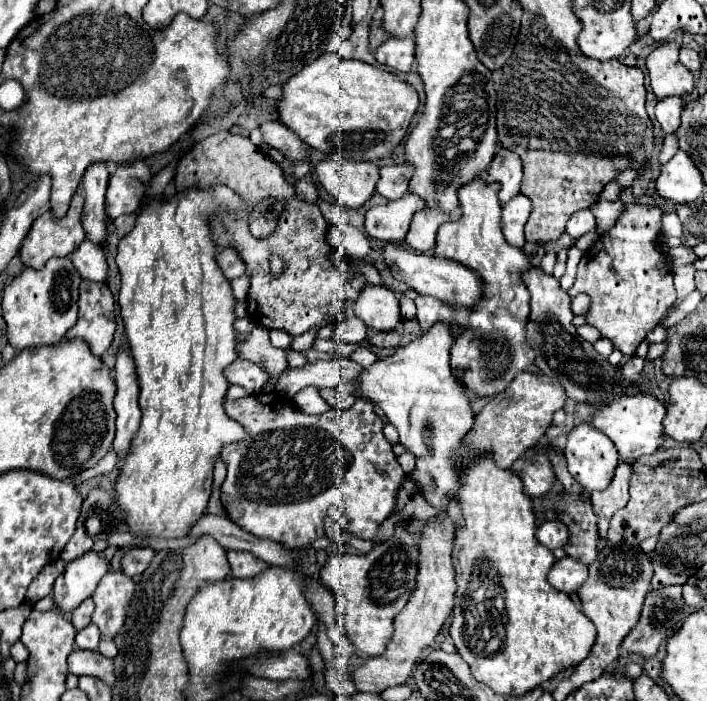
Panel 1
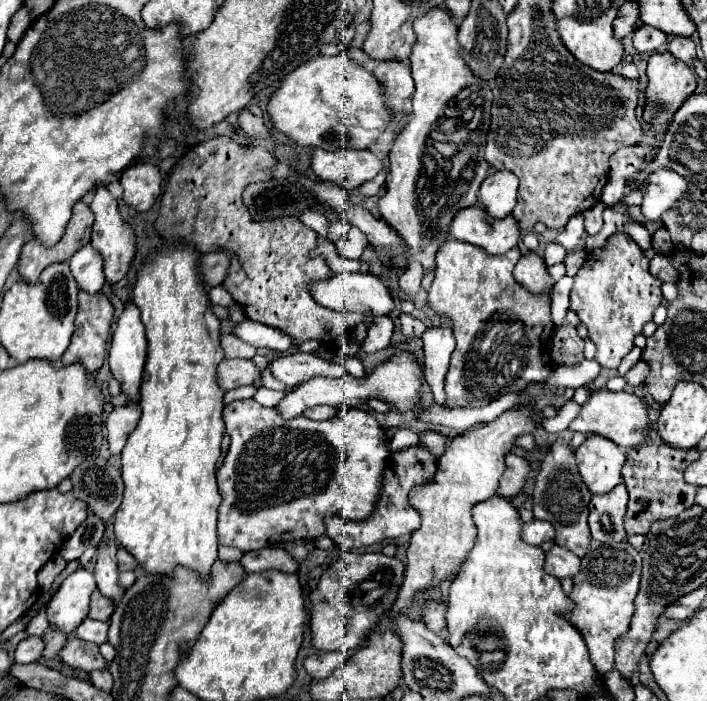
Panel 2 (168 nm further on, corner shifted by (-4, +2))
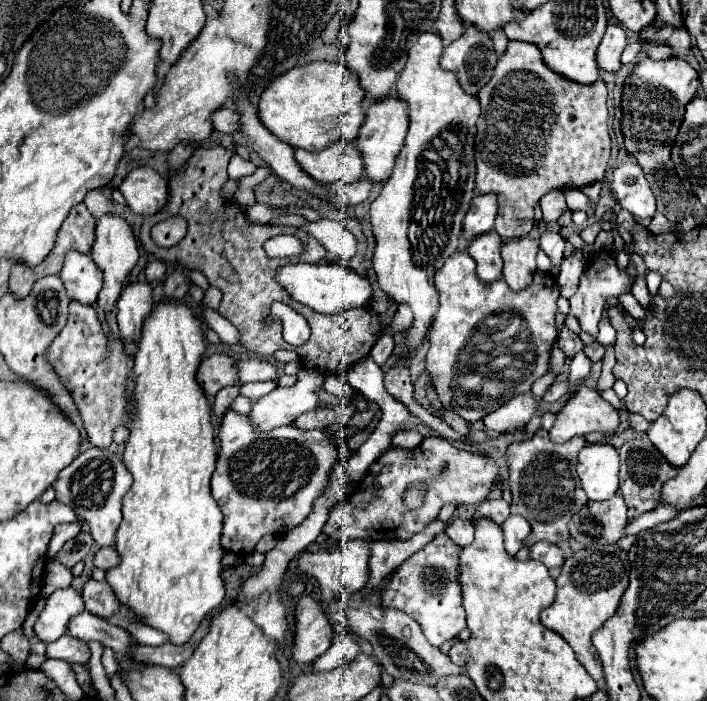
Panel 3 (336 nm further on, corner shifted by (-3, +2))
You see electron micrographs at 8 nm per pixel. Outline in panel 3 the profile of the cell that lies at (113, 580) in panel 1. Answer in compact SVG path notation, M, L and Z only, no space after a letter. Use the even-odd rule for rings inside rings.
M91 446L83 450L67 468L61 470L53 488L57 500L73 508L75 514L87 522L93 540L97 542L99 548L103 548L113 546L115 542L115 532L121 522L121 498L131 488L131 484L133 478L115 452Z

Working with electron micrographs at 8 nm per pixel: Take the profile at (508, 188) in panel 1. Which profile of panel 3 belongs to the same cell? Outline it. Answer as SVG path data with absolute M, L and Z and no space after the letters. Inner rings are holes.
M479 192L471 200L471 208L463 220L463 240L471 242L473 238L487 234L493 230L495 222L495 196L479 196Z

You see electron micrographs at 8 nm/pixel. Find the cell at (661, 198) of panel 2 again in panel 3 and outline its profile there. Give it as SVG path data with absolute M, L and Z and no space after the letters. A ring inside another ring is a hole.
M625 162L621 166L615 166L607 182L607 190L609 196L615 198L621 208L625 208L635 218L653 218L655 196L637 162Z

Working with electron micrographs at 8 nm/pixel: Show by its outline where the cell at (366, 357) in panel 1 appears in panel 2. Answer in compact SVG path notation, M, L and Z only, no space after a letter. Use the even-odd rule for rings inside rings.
M348 356L342 360L342 366L346 368L348 374L354 374L354 376L362 376L364 374L364 366L362 366L362 360L356 358L356 356Z

